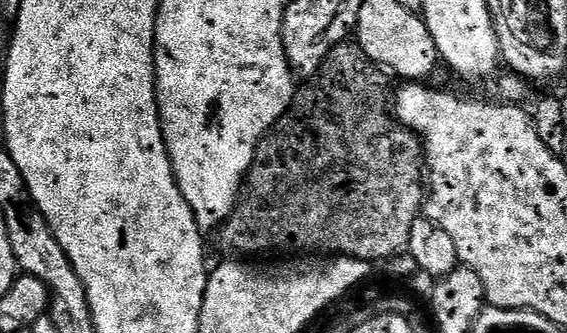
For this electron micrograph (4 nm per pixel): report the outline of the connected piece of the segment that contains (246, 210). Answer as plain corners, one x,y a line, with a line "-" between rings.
347,40
340,43
336,48
332,48
332,52
328,52
328,56
324,60
324,64
316,73
313,78
309,79
305,83
306,86
297,91
294,95
294,103
290,105
288,113
282,117
280,121
274,126
270,133
266,134
260,140
260,144
254,149
254,163
250,165
250,171
246,174
245,183
240,191
240,197
234,203
234,211
230,213
229,218
222,223
220,227
220,235
222,234
222,246
226,250
235,250
235,255
246,256
242,254
270,254
273,250
298,250
294,252
325,252
330,256
341,256
343,258
359,258
362,262
368,262
371,264
377,264
382,262
385,258
391,258
391,260
397,259
399,255
403,253
410,245
410,237
412,236
412,228
416,224
416,220
423,213
424,203
428,197
427,187
424,185
424,143
418,135
413,134
411,130
407,130
405,126
402,126
395,119
391,107
388,105
388,90
386,94
386,78
387,75
384,73
383,67
379,66
378,63
373,62
368,55
365,54
360,47
357,46
353,41

